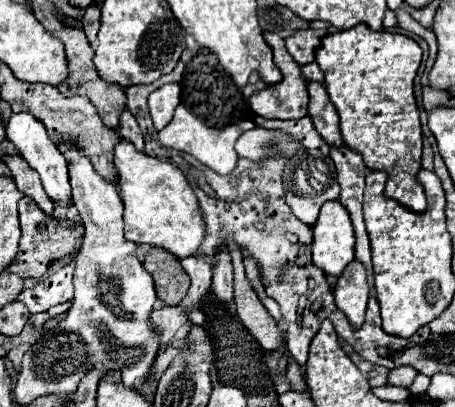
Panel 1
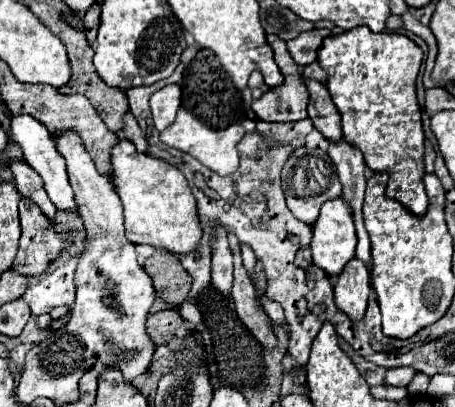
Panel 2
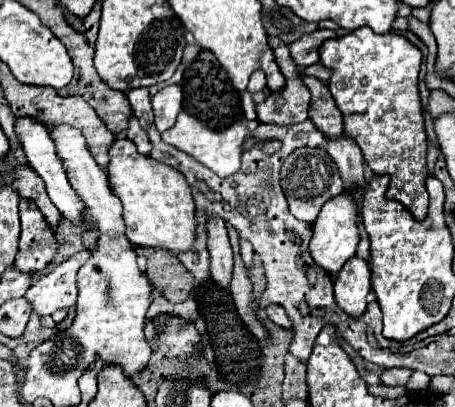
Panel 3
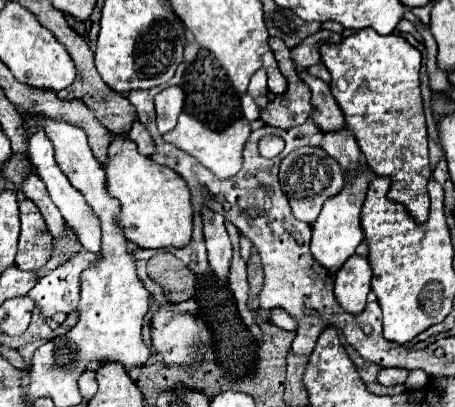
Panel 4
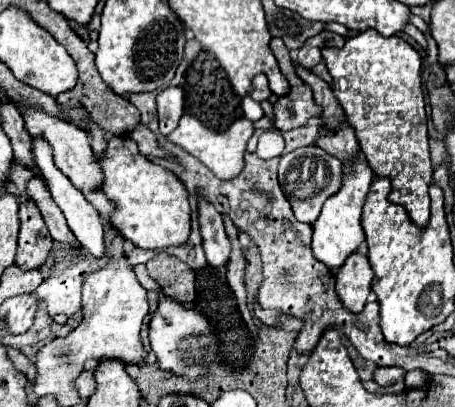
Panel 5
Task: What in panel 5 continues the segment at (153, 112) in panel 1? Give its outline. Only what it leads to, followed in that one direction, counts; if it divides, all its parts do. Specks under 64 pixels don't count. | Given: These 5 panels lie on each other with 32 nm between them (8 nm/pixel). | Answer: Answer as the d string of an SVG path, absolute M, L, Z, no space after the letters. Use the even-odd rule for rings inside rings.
M170 86L170 88L162 90L156 96L156 106L158 106L160 134L166 136L178 126L178 120L184 114L184 92L182 92L182 88Z

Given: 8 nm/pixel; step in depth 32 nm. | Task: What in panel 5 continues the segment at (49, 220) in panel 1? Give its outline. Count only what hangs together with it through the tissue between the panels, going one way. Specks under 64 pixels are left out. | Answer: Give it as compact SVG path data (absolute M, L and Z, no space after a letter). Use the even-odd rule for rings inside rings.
M20 202L20 238L16 264L24 270L40 268L52 250L52 236L34 202Z

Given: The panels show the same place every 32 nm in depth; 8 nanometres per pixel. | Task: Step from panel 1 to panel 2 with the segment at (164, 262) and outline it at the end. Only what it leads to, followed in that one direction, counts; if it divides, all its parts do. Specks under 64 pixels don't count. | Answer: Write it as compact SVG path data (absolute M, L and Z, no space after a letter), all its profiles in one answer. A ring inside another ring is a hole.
M156 250L144 264L144 270L152 276L154 288L162 300L172 306L182 304L190 292L192 278L182 268L178 256L168 250Z

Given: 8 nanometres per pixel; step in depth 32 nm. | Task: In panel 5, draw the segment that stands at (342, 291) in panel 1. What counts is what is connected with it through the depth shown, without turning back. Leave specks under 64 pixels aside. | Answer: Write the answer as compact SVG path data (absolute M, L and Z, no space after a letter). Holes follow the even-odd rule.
M352 254L342 264L342 268L336 274L336 294L340 296L340 302L346 310L358 314L362 312L366 298L370 294L370 282L374 278L374 272L368 264L368 258L362 254Z

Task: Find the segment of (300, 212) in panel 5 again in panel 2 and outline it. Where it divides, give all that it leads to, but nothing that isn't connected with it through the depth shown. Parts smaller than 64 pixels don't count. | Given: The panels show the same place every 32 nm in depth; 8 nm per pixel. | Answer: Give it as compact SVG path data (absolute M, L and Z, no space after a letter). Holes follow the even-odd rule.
M296 148L290 158L286 160L284 168L282 168L282 188L286 194L286 204L290 208L290 212L302 220L304 224L314 224L320 212L320 206L332 198L338 198L342 194L342 186L338 182L338 174L336 174L336 166L332 164L330 156L316 148Z

